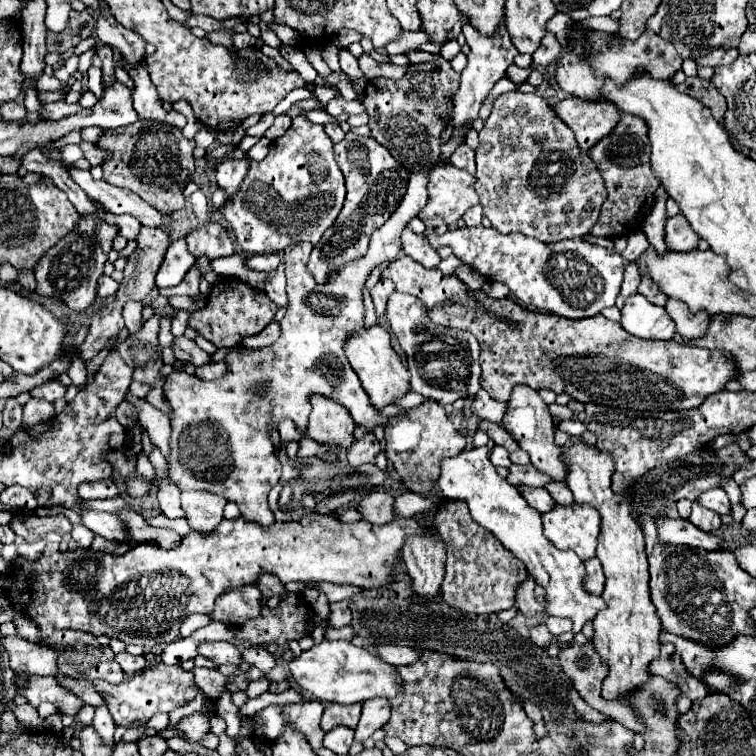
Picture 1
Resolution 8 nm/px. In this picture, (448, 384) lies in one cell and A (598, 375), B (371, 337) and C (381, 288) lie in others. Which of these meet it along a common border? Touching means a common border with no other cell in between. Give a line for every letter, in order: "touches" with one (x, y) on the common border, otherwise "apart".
A: touches (468, 332)
B: touches (409, 378)
C: touches (386, 303)

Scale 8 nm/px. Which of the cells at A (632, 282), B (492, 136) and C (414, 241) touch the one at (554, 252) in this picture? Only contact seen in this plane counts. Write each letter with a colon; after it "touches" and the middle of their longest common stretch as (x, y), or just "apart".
A: touches (621, 284)
B: touches (521, 233)
C: touches (431, 244)

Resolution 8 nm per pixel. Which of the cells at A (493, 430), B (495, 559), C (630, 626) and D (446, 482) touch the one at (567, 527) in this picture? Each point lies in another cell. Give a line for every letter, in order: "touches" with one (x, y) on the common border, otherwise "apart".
A: apart
B: apart
C: touches (599, 521)
D: touches (554, 545)

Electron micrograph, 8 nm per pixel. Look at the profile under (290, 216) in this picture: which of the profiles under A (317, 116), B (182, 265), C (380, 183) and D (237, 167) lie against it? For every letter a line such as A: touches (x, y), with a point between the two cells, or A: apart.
A: touches (311, 121)
B: apart
C: touches (329, 226)
D: touches (242, 179)

